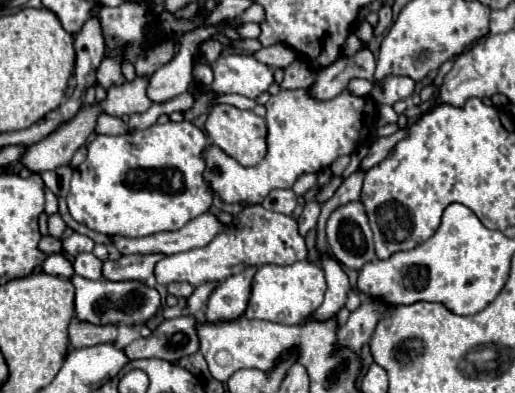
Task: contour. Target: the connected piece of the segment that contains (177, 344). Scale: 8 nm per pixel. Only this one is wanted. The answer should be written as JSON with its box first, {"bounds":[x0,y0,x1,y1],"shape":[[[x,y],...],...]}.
{"bounds":[124,314,198,362],"shape":[[[182,314],[172,320],[164,320],[150,338],[138,338],[124,348],[130,360],[138,358],[162,358],[178,362],[182,356],[198,352],[198,320],[192,314]]]}

